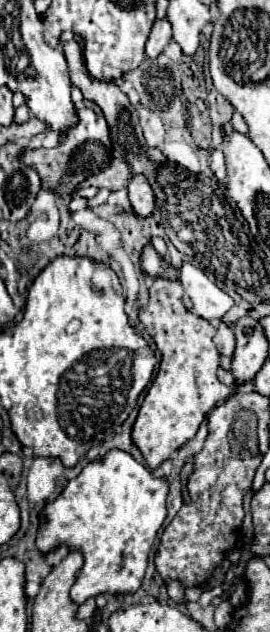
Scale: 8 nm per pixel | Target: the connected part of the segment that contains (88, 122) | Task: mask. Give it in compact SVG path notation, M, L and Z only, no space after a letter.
M89 107L77 109L77 113L79 113L79 123L73 129L69 129L69 133L65 133L65 137L61 137L61 141L55 149L37 149L37 151L29 151L29 153L25 153L25 157L21 157L27 165L33 165L39 171L43 187L53 189L53 191L61 193L63 197L71 195L73 189L83 179L105 169L103 165L111 159L109 125L107 125L103 113L97 113Z

